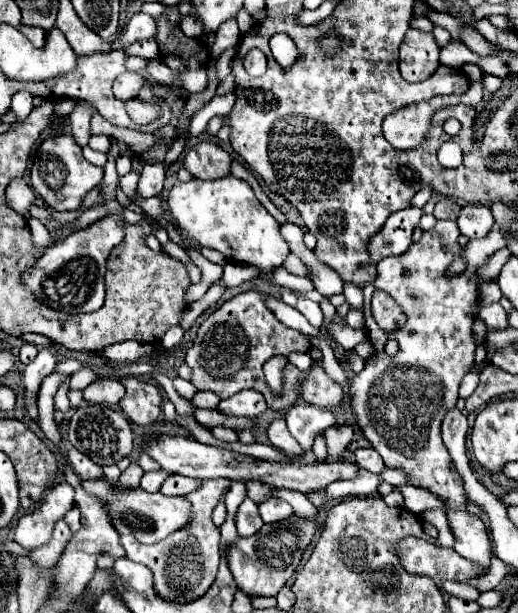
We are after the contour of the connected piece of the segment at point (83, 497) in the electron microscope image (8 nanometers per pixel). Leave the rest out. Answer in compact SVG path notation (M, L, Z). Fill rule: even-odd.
M70 467L64 469L64 479L76 489L76 507L82 511L82 527L78 533L72 535L66 553L62 553L62 559L54 569L58 571L58 583L62 583L62 591L66 591L66 595L78 595L78 591L82 591L82 587L86 587L88 581L94 577L98 555L108 553L106 549L114 549L114 557L124 557L124 547L120 545L120 533L112 523L108 505L82 489L80 477Z

